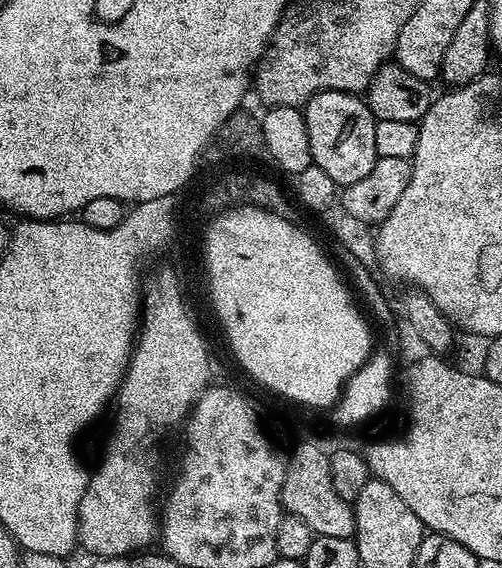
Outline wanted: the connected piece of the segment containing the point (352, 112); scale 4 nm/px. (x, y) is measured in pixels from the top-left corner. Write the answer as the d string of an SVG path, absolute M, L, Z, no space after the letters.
M338 90L314 94L303 105L306 135L310 137L312 163L326 170L338 186L347 186L366 178L377 162L374 130L377 119L359 95Z

